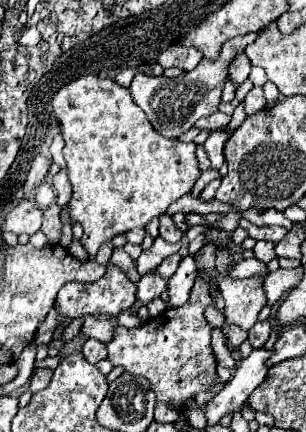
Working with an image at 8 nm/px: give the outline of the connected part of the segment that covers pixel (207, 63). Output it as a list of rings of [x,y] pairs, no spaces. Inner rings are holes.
[[[246,34],[242,38],[230,40],[224,44],[218,60],[201,60],[200,64],[182,78],[168,78],[168,76],[148,76],[138,72],[130,84],[130,92],[134,102],[144,110],[150,124],[166,138],[178,138],[180,134],[188,132],[194,122],[202,116],[210,116],[218,110],[218,102],[224,88],[224,78],[228,76],[228,66],[236,58],[236,50],[244,50],[256,34]]]

